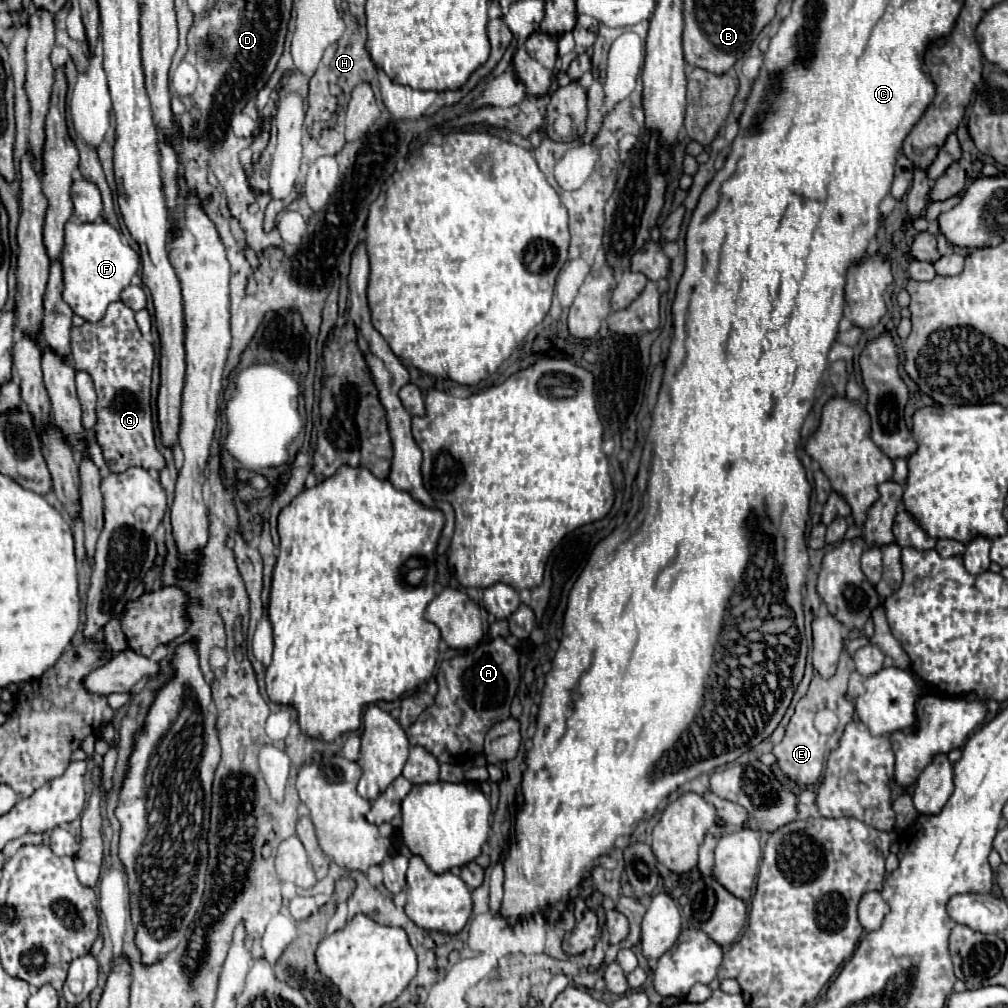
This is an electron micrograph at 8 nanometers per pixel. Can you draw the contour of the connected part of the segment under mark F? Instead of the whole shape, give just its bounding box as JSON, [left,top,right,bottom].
[62,223,140,323]

